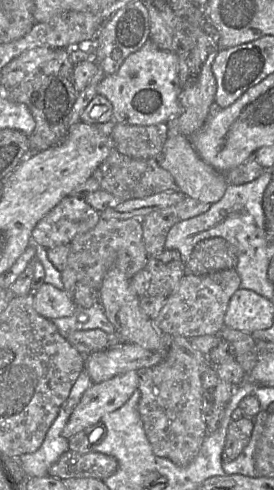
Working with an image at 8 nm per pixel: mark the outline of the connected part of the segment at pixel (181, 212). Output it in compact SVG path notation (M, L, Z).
M185 196L173 206L155 210L144 216L141 223L148 258L163 252L167 234L173 225L205 213L210 207L209 203Z

